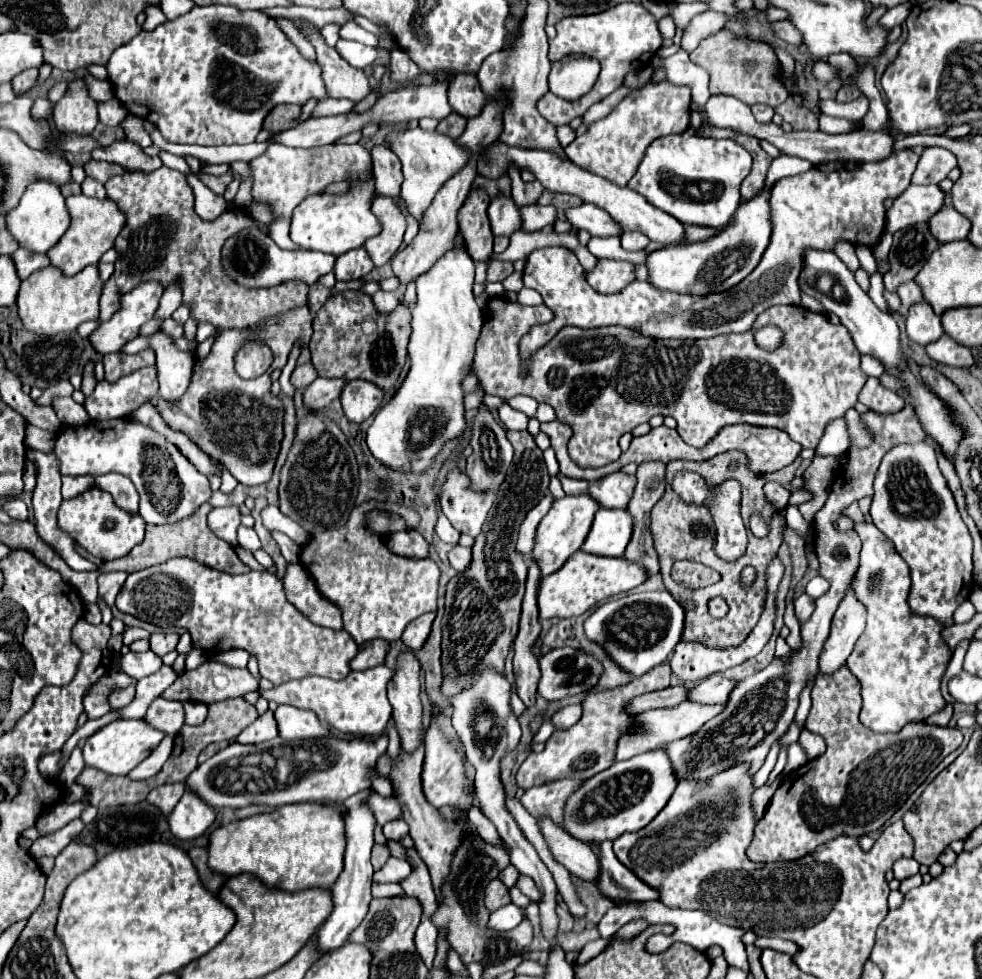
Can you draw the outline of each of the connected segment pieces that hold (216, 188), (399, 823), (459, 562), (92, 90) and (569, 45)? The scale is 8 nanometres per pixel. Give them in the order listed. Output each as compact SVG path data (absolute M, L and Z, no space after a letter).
M231 172L223 174L223 176L209 176L209 174L201 174L201 176L199 176L199 180L201 180L205 186L209 186L217 196L223 196L223 192L225 192L227 184L233 180L233 174L231 174Z
M395 820L395 822L389 822L383 826L383 834L387 840L401 842L401 838L405 838L409 834L409 826L403 820Z
M455 546L451 552L449 552L449 562L451 566L461 574L465 572L465 568L469 568L469 560L471 560L471 548L463 548L463 546Z
M85 76L87 86L89 86L89 94L97 100L97 102L105 102L105 100L113 100L113 86L109 82L103 80L95 80L93 76Z
M623 2L605 12L591 14L591 16L569 16L569 18L563 18L561 22L557 22L555 28L557 28L557 36L549 42L549 46L551 46L549 60L561 60L563 56L567 56L571 52L593 56L601 62L601 74L599 74L597 84L593 86L593 90L577 102L567 102L553 94L545 94L539 100L537 108L539 108L541 116L547 118L553 126L563 126L563 124L569 124L573 118L583 116L591 104L603 100L607 94L611 94L613 90L623 86L627 72L645 68L663 44L663 38L657 28L657 20L649 14L649 10L645 6L635 4L635 2Z

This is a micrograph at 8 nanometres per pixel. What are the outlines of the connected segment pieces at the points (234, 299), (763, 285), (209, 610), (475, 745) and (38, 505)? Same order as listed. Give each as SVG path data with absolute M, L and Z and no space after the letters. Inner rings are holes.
M161 166L153 172L125 172L119 176L109 178L109 182L105 182L105 190L107 196L111 200L115 200L119 204L119 208L125 212L127 222L125 228L121 230L121 234L115 240L115 250L119 252L119 258L115 262L115 274L105 282L103 294L101 294L101 314L99 314L99 322L109 320L121 304L121 296L129 290L133 290L139 282L143 280L159 280L159 282L181 282L183 288L183 304L191 306L191 316L201 322L211 322L215 328L253 328L257 322L283 314L287 310L293 310L297 306L305 306L307 304L307 292L309 286L307 284L279 284L277 288L259 288L259 290L251 290L251 288L241 288L241 284L237 284L235 280L229 280L229 276L225 276L225 268L221 264L221 248L225 244L225 240L229 236L235 236L237 232L241 232L241 228L249 228L249 224L255 224L255 220L245 214L243 210L235 208L223 212L217 220L205 222L195 214L193 208L193 190L187 184L185 176L177 170L171 170L167 166ZM181 232L181 238L175 240L171 234Z
M897 150L887 160L881 162L835 162L835 164L821 164L813 166L811 170L789 176L779 180L773 186L771 196L771 220L773 220L773 236L769 242L769 248L765 250L759 266L737 286L733 286L729 292L721 294L709 294L709 296L689 296L689 294L675 294L675 292L661 292L659 288L653 288L647 282L635 280L619 294L599 294L593 290L583 274L577 274L577 265L580 265L577 257L571 250L563 246L551 246L551 248L539 248L527 256L525 270L523 270L523 282L527 288L537 290L543 296L545 306L549 306L555 312L555 318L543 326L533 326L531 336L537 344L547 344L553 340L553 336L563 326L579 326L579 328L597 328L597 326L627 326L633 328L649 338L713 338L727 332L747 332L751 330L755 318L775 306L775 304L801 304L801 288L797 284L801 274L801 264L805 262L805 252L809 248L817 250L833 250L839 240L849 244L859 244L867 248L875 248L875 244L881 240L883 228L885 228L885 198L899 196L909 184L911 176L915 172L915 166L919 162L919 156L913 150Z
M173 558L159 566L151 566L127 576L119 596L117 608L125 614L131 614L139 620L151 622L161 628L185 628L191 634L193 648L201 648L209 654L245 650L259 662L261 678L271 680L275 686L289 680L299 680L305 676L325 676L331 680L345 678L351 668L349 662L359 652L359 646L351 640L345 630L331 630L317 624L311 624L293 604L287 602L281 580L271 572L247 572L231 576L213 568L207 568L189 558Z
M485 668L485 672L481 674L481 678L471 684L469 688L461 690L455 698L453 698L453 728L459 736L459 740L465 746L467 752L467 760L473 764L475 768L475 790L479 796L479 802L483 806L483 814L497 826L499 836L511 846L511 864L525 876L533 878L533 882L537 884L537 888L543 892L543 902L539 904L541 908L541 926L543 926L543 934L553 942L553 936L557 934L557 916L555 916L555 880L551 876L551 872L545 868L545 864L541 864L533 844L529 844L529 840L525 840L523 832L519 830L517 822L513 820L513 816L505 810L505 792L501 786L501 778L499 778L499 762L501 758L511 752L519 738L521 738L521 728L517 722L517 716L513 714L509 700L511 700L511 688L513 684L505 678L503 672L495 670L495 668Z
M29 450L27 452L27 460L31 460L35 464L35 470L37 470L37 486L33 490L33 512L35 512L35 530L39 534L39 538L51 546L63 560L69 568L73 570L95 570L98 568L97 564L81 558L77 552L75 552L75 540L57 526L57 510L61 506L61 472L57 472L57 456L53 454L45 454L45 452L33 452Z

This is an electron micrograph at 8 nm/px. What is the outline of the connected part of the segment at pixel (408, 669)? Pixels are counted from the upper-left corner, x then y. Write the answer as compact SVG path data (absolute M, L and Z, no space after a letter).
M407 652L399 654L399 668L387 686L389 702L393 706L393 722L401 738L401 748L413 754L425 736L423 728L423 704L419 700L419 662Z

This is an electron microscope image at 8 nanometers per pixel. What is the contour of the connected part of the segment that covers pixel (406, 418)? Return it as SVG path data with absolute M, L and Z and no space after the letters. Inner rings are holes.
M465 248L447 252L429 272L417 278L417 304L411 310L413 334L409 340L409 360L411 368L401 388L393 398L377 412L375 422L367 430L369 452L387 468L411 474L425 474L443 444L465 434L467 418L463 406L463 388L461 382L469 374L469 368L475 358L477 336L481 334L483 316L473 296L474 261L467 256ZM421 410L441 410L445 424L435 432L429 446L413 446L407 440L411 420Z

